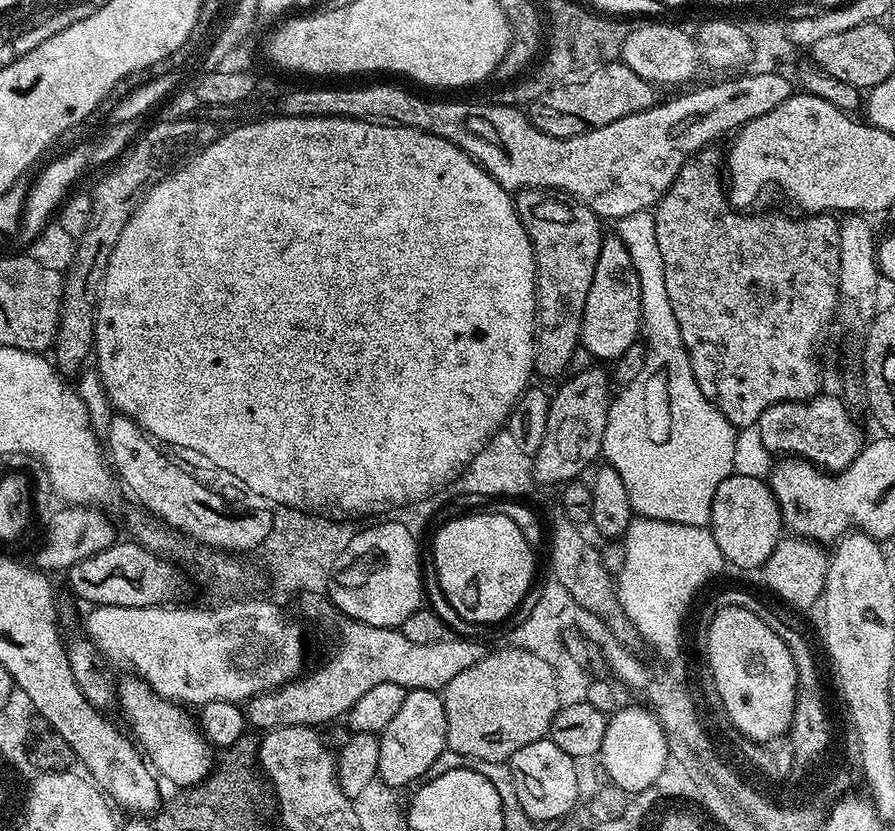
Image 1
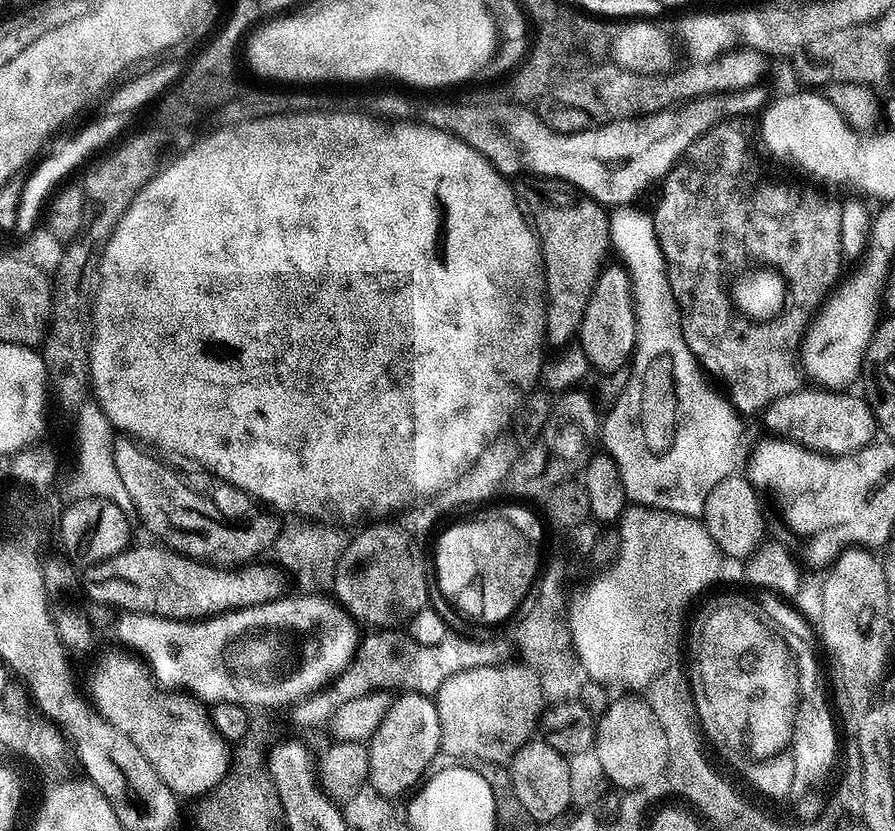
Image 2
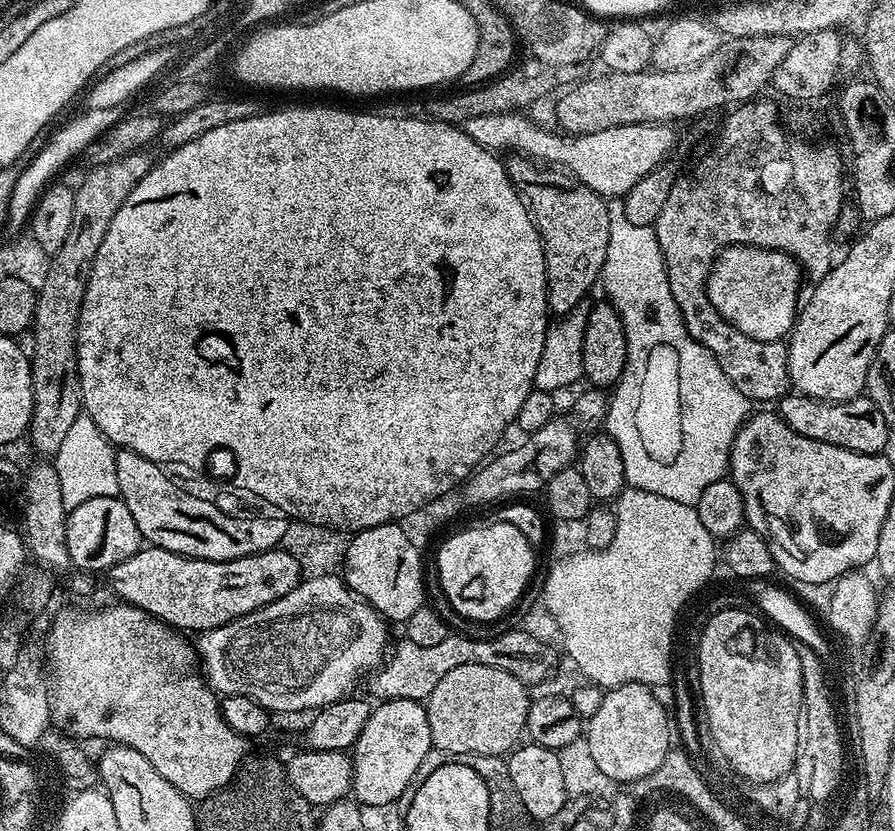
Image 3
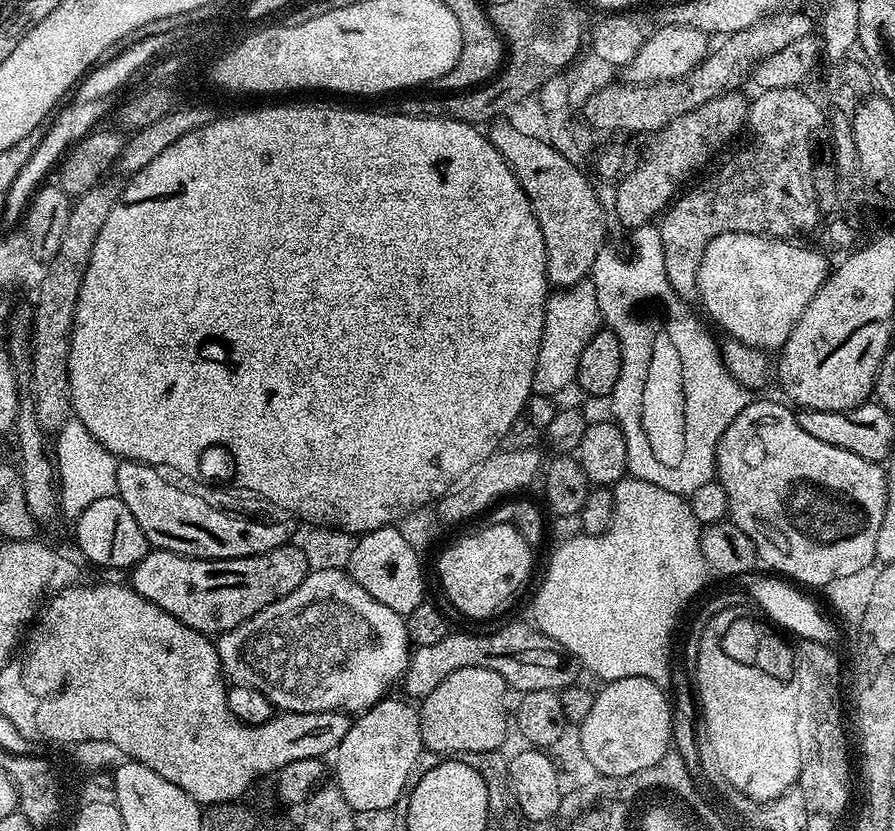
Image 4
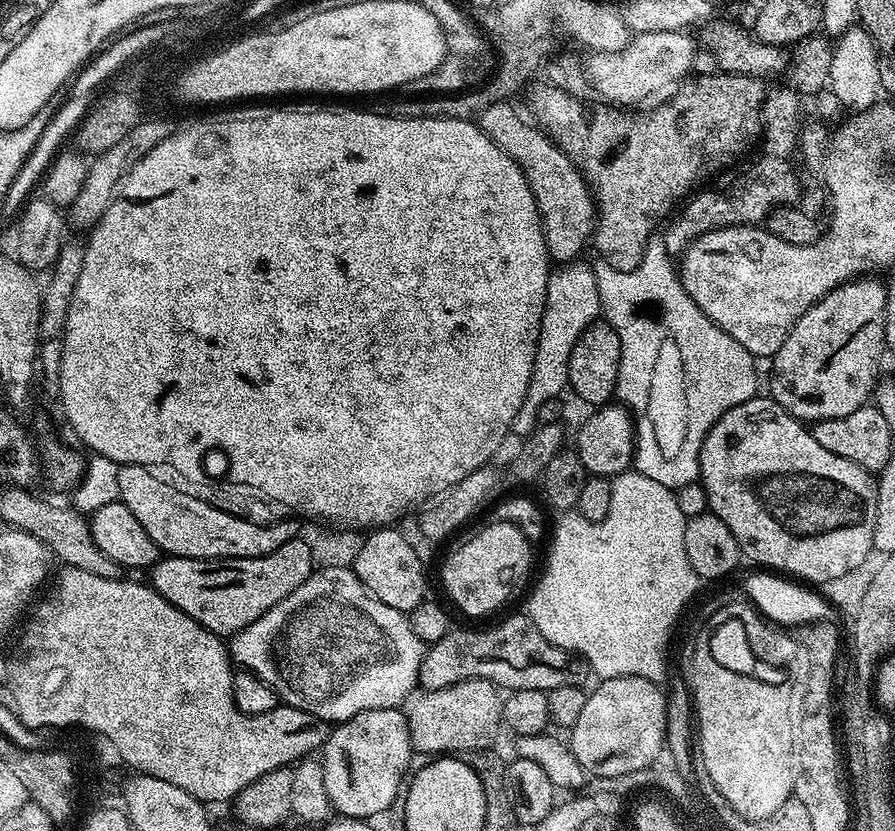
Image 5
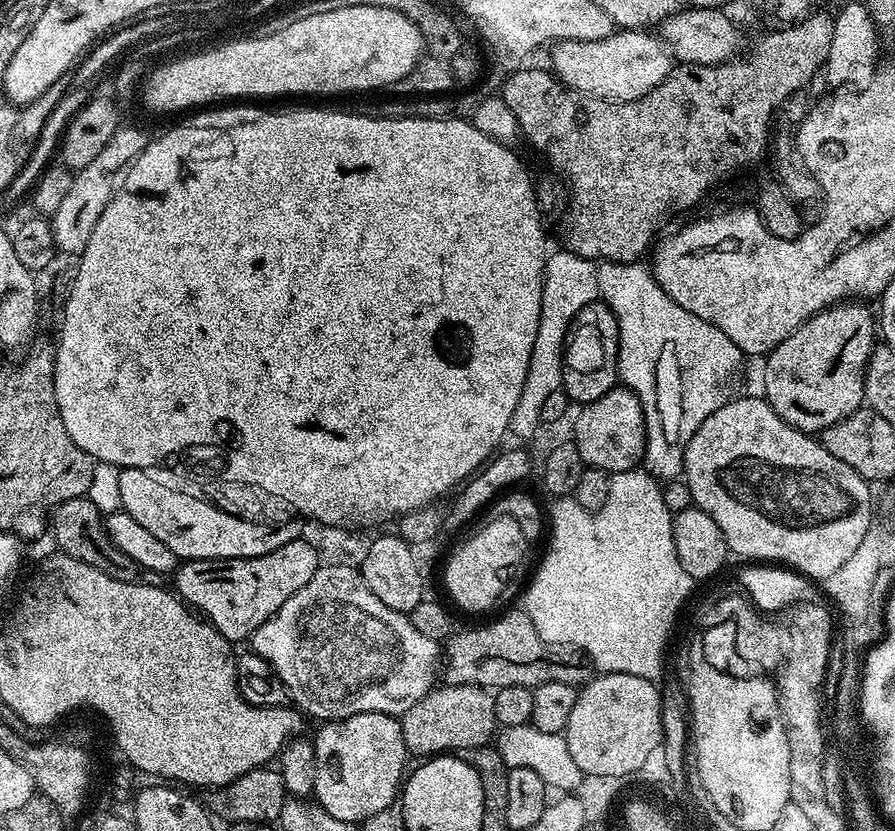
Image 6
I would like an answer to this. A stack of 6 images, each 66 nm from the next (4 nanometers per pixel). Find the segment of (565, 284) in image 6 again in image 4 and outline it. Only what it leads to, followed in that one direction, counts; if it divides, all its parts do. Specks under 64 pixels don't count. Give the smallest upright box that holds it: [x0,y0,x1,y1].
[533,279,601,398]

